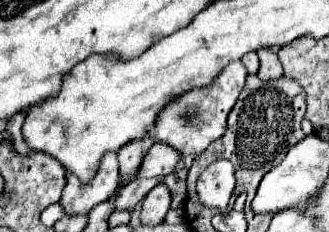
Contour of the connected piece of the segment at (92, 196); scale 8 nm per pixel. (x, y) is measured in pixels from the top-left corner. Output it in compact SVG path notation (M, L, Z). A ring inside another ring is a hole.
M109 154L101 160L101 168L97 170L97 176L87 186L81 186L77 176L67 172L67 186L63 190L59 204L63 206L67 216L87 214L97 204L111 200L117 188L119 188L117 154Z

